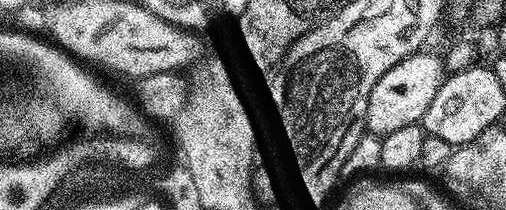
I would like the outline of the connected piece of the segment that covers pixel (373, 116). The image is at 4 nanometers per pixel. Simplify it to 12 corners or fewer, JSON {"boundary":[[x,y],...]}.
{"boundary":[[429,51],[390,67],[366,103],[384,138],[423,122],[446,70]]}

